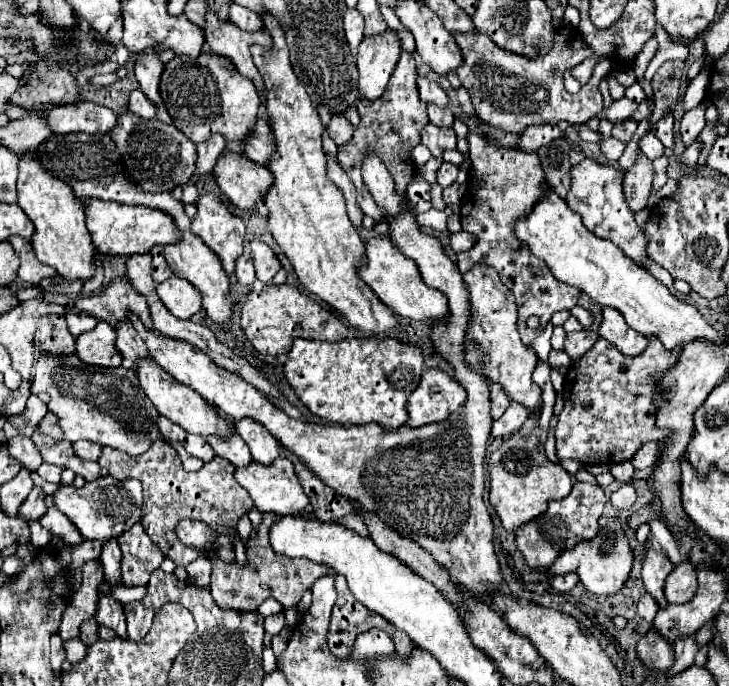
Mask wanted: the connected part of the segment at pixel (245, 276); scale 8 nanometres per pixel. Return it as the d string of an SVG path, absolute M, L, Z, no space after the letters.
M248 245L244 247L244 253L238 257L236 275L238 275L238 281L240 281L242 285L248 285L248 283L254 283L254 281L256 281L256 271L254 271L254 263L252 263L252 253L250 253L250 247L248 247Z

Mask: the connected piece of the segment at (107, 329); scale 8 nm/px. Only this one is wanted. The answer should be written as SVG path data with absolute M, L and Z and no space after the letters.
M100 321L92 331L76 337L76 355L88 365L118 367L122 365L122 355L114 349L114 329Z

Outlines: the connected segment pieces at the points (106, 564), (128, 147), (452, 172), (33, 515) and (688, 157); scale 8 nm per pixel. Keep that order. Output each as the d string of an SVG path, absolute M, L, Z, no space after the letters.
M108 541L104 547L102 547L102 567L104 567L104 575L106 575L106 583L110 587L118 587L122 585L122 579L120 579L120 561L122 561L122 555L120 555L120 547L116 541Z
M130 111L118 113L116 127L108 133L122 155L124 173L144 193L166 193L190 183L196 171L196 143L192 143L174 125L166 125L160 119L142 119Z
M442 163L442 167L436 173L440 187L450 187L456 181L456 177L458 177L458 167L452 163Z
M34 487L34 489L30 491L28 499L22 503L18 515L20 515L22 519L26 519L26 521L28 521L28 519L38 519L38 517L42 517L42 513L46 513L44 497L46 497L44 489L42 489L42 487Z
M696 139L696 141L684 151L682 163L684 163L688 169L694 169L694 167L696 167L696 161L698 161L698 157L700 157L700 153L702 153L702 149L704 149L704 143Z

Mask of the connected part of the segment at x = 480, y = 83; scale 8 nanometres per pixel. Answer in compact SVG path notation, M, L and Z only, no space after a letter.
M570 25L560 27L554 35L552 49L546 55L534 59L506 51L498 47L490 37L478 31L454 33L454 39L462 49L462 65L458 67L456 73L462 85L472 95L470 99L474 113L494 129L518 135L526 129L526 125L542 125L542 123L554 125L558 121L578 125L586 123L590 117L598 115L604 109L604 99L598 89L598 83L604 75L612 73L612 61L606 57L598 59L598 67L594 69L590 81L576 95L564 91L564 81L562 81L564 71L588 57L594 57L594 51L590 49L590 45L586 45L576 27Z

